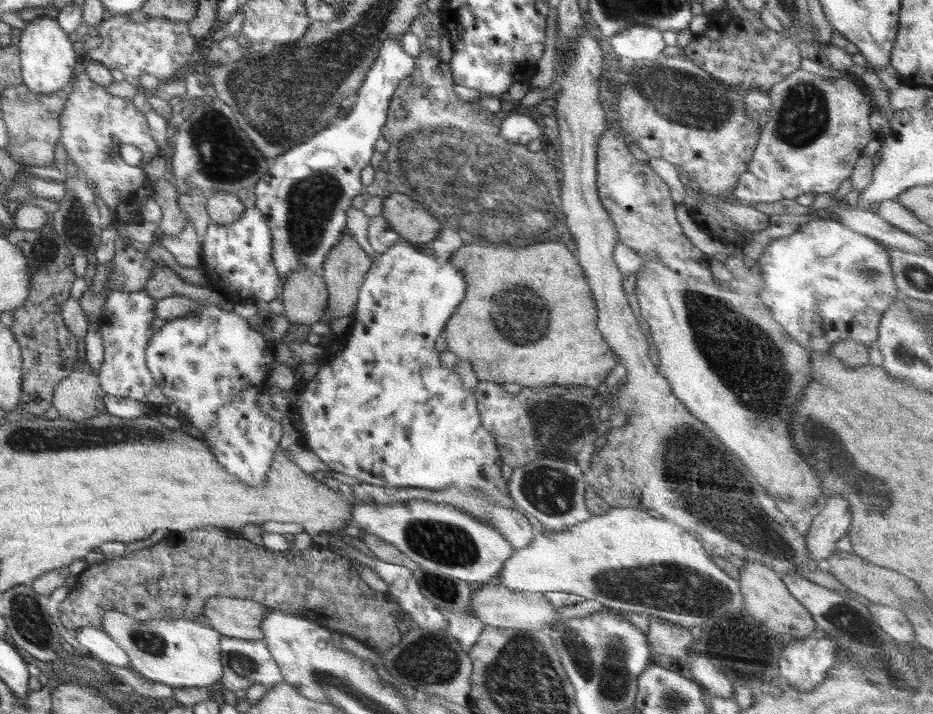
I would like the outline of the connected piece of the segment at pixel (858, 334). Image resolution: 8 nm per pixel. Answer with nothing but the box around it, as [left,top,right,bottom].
[756,218,902,352]

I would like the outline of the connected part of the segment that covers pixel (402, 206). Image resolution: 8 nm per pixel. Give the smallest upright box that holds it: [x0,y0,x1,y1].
[382,193,444,247]

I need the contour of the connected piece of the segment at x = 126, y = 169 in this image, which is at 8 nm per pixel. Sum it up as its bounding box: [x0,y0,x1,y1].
[59,72,158,226]

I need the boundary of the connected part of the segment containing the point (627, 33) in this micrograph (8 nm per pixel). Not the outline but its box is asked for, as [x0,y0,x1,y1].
[609,24,665,63]

